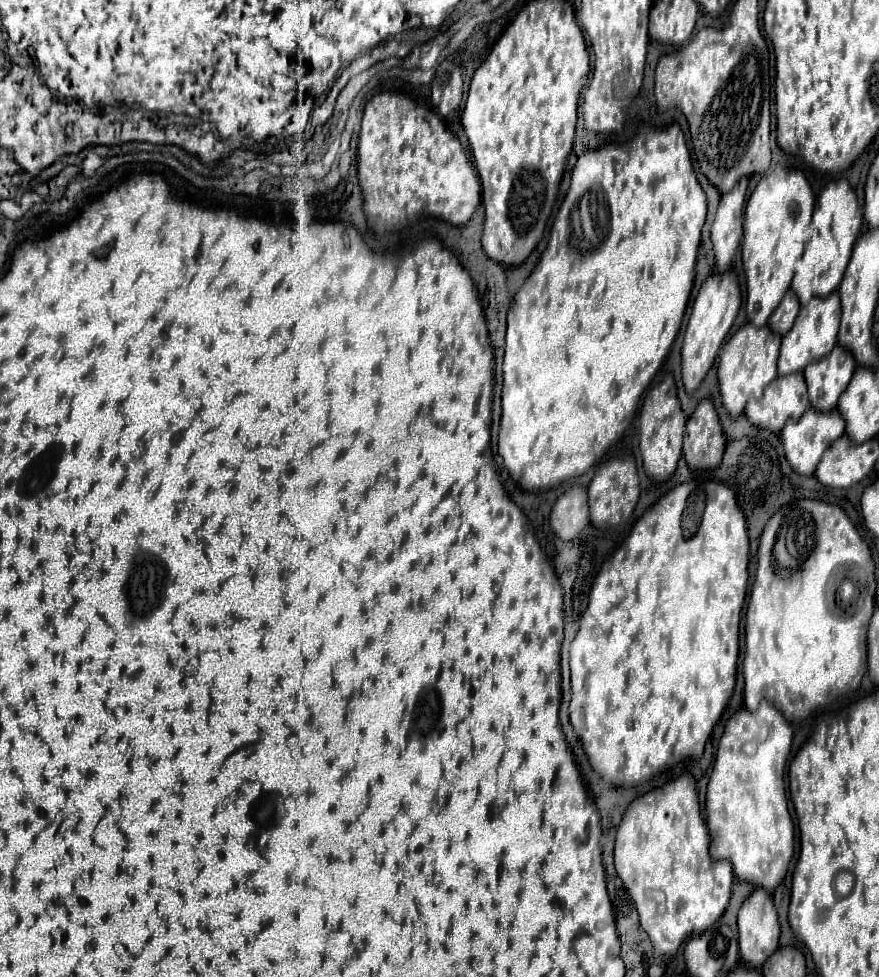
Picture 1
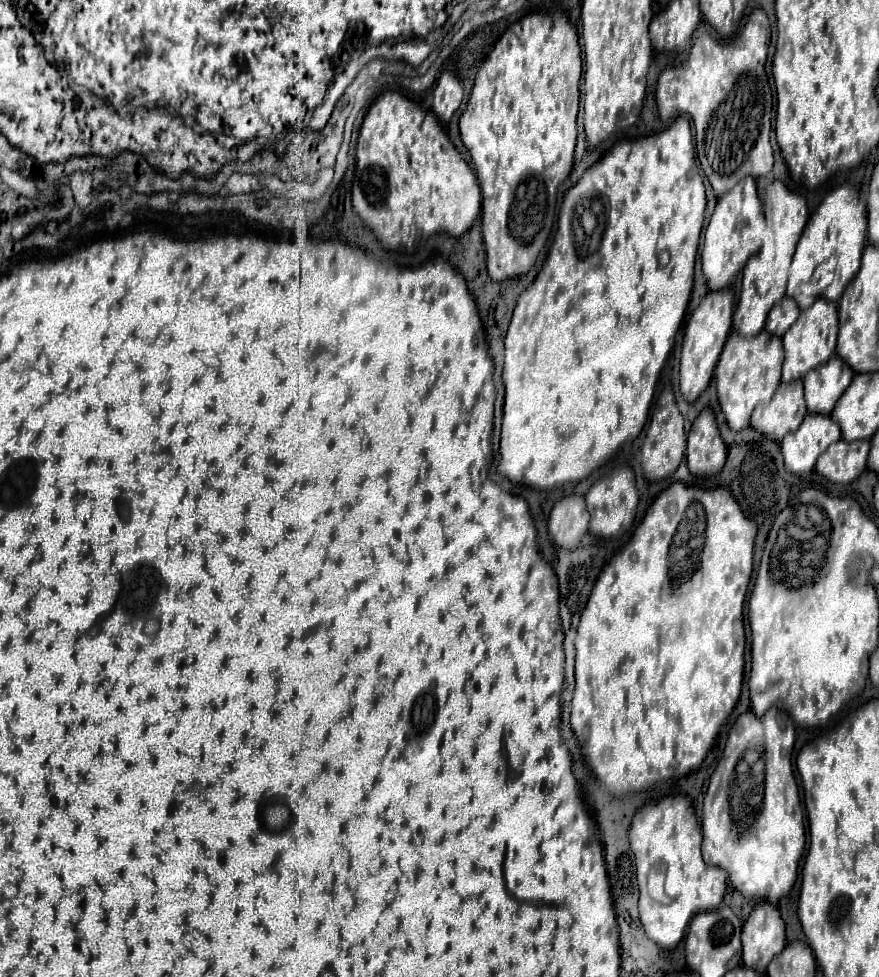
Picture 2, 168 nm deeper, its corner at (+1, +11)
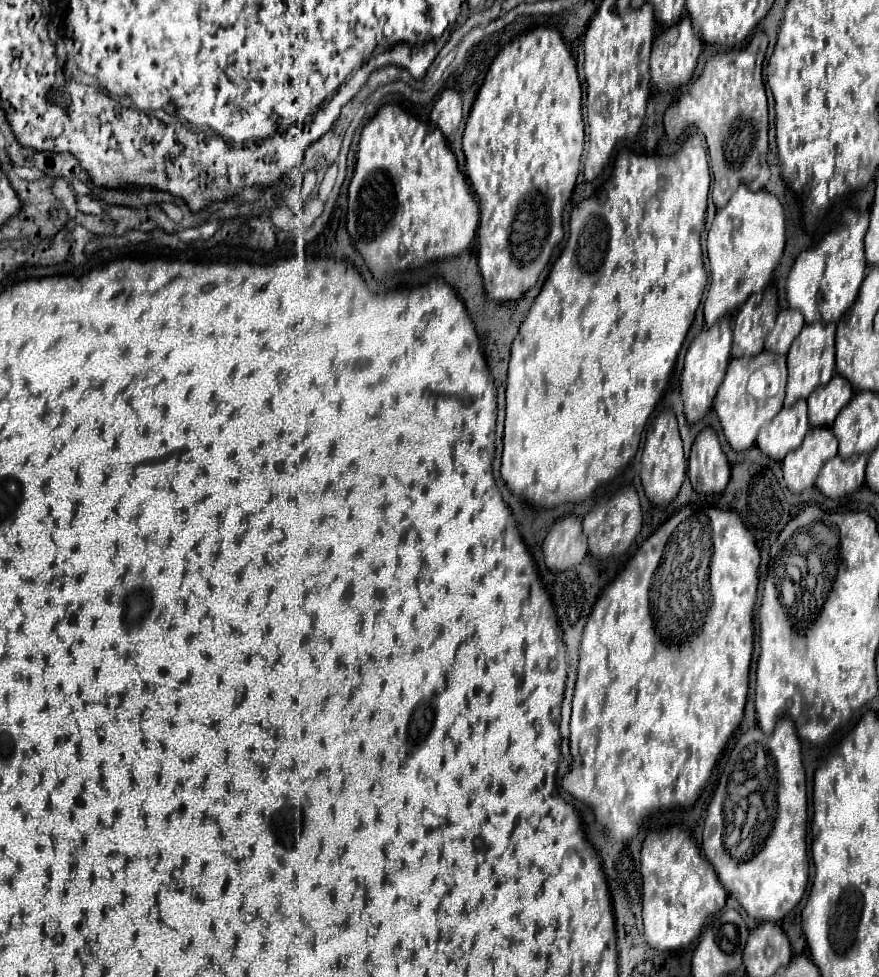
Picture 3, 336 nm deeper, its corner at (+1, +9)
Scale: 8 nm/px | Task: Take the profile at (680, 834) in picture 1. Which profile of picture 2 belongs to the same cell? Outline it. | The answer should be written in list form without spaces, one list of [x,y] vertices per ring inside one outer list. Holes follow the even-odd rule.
[[[682,793],[660,799],[656,803],[648,803],[642,809],[638,809],[628,829],[628,841],[636,857],[636,879],[640,889],[638,909],[640,909],[640,921],[644,925],[644,931],[656,945],[664,949],[674,949],[686,933],[688,919],[704,911],[714,911],[722,903],[726,885],[728,885],[728,875],[720,867],[704,865],[702,853],[700,853],[702,829],[698,825],[692,801]]]

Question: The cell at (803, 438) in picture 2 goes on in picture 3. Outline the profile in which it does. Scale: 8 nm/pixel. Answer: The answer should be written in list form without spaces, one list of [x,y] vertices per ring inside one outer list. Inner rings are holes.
[[[826,427],[810,429],[804,443],[786,455],[782,461],[784,481],[792,493],[802,493],[814,487],[814,481],[826,461],[834,459],[838,453],[838,441],[834,433]]]

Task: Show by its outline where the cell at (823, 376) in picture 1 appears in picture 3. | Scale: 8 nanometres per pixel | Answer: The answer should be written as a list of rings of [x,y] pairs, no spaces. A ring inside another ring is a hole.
[[[834,375],[828,383],[828,387],[820,387],[820,391],[814,391],[808,397],[808,421],[812,427],[832,427],[838,413],[850,403],[854,391],[840,379],[840,375]]]

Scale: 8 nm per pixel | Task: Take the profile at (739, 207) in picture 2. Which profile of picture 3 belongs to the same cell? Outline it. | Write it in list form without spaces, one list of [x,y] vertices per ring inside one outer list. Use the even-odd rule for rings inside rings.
[[[740,185],[730,203],[720,209],[708,231],[708,259],[710,259],[710,287],[704,303],[706,325],[712,327],[724,317],[730,317],[744,305],[752,293],[762,293],[782,259],[786,247],[786,219],[784,207],[776,195],[768,191],[750,191]]]

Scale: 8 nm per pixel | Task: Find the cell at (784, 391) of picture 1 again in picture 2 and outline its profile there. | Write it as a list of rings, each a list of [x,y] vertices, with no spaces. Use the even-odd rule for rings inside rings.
[[[790,381],[780,383],[774,397],[768,403],[758,405],[754,409],[750,425],[762,435],[780,441],[784,433],[796,431],[800,427],[804,415],[806,415],[804,385],[802,381]]]

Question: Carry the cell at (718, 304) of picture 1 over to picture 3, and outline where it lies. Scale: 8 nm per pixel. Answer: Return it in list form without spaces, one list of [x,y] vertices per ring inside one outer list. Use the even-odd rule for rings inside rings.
[[[724,319],[710,329],[702,329],[698,337],[692,341],[692,345],[688,347],[682,381],[680,381],[682,403],[684,403],[684,413],[688,423],[698,423],[710,411],[716,391],[730,363],[730,345],[732,345],[732,325],[730,325],[730,319]]]

